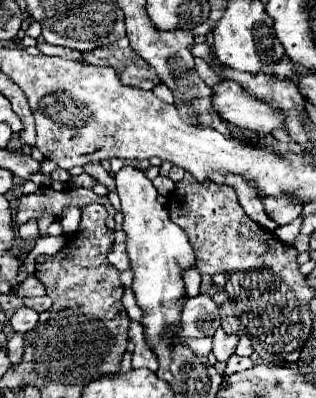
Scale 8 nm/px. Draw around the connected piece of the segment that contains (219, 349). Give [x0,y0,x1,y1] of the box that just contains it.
[212,328,238,362]

